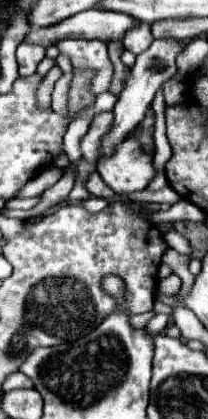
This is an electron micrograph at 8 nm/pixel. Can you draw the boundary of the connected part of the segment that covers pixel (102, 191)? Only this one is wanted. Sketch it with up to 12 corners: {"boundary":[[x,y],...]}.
{"boundary":[[98,171],[90,174],[86,187],[94,197],[114,197]]}

